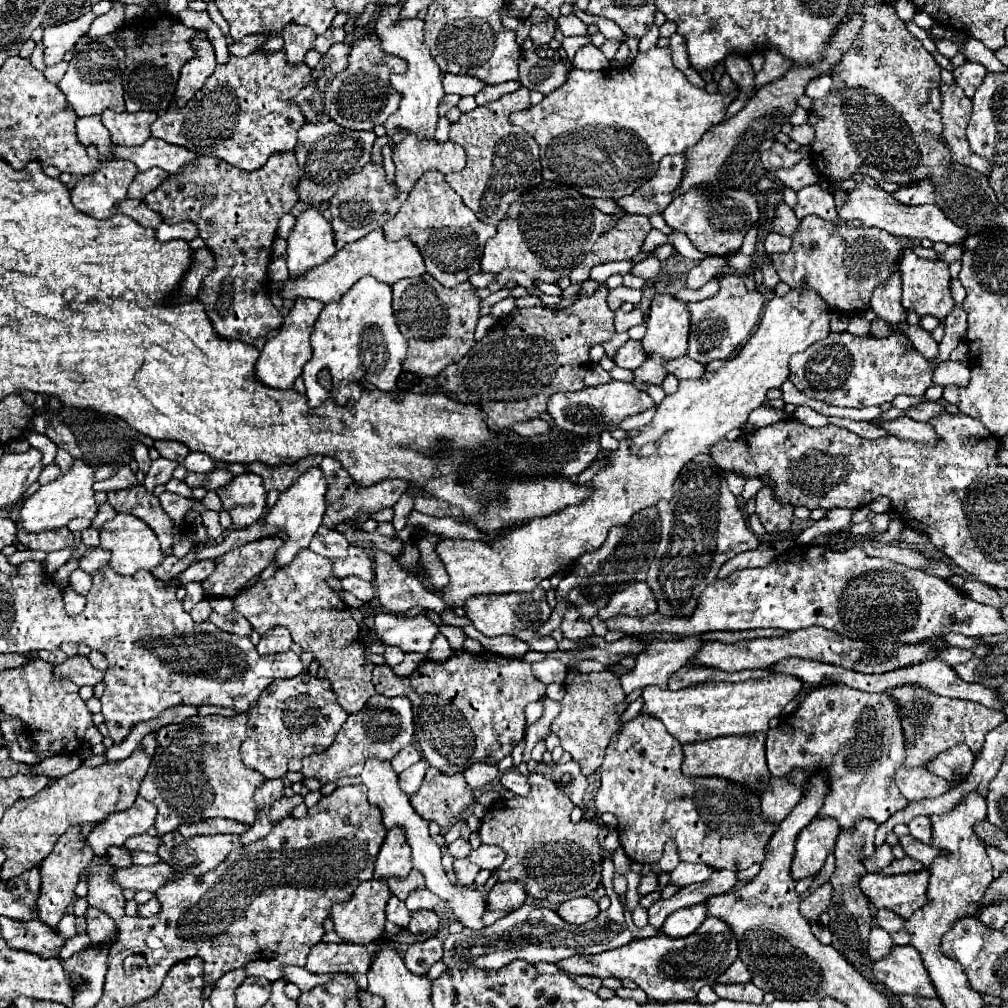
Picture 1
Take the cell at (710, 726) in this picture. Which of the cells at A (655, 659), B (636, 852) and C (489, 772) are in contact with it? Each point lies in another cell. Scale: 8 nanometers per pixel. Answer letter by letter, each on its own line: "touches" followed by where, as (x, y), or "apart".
A: touches (656, 686)
B: touches (664, 727)
C: apart

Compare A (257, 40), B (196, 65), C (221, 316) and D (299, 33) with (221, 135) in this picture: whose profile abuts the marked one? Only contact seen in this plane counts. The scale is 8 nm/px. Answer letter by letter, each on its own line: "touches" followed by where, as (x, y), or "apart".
A: touches (245, 55)
B: touches (195, 92)
C: touches (241, 168)
D: touches (288, 61)

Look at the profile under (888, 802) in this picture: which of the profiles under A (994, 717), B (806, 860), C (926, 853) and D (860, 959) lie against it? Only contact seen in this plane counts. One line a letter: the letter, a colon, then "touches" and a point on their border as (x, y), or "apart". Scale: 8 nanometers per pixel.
A: touches (899, 723)
B: touches (832, 820)
C: apart
D: touches (858, 821)

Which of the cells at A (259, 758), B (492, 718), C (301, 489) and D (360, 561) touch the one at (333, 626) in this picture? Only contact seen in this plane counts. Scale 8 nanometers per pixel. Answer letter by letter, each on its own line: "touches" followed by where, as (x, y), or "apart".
A: touches (334, 694)
B: touches (371, 680)
C: touches (294, 557)
D: touches (332, 567)

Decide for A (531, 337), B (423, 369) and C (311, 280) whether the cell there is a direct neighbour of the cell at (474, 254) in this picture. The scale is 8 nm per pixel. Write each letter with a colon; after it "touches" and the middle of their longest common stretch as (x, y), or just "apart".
A: apart
B: touches (441, 283)
C: touches (411, 241)

